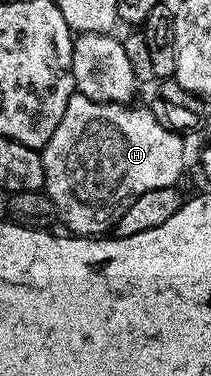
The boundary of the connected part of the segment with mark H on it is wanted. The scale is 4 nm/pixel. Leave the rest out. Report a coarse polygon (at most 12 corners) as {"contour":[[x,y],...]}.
{"contour":[[74,93],[42,149],[59,222],[100,237],[184,143],[147,105]]}

